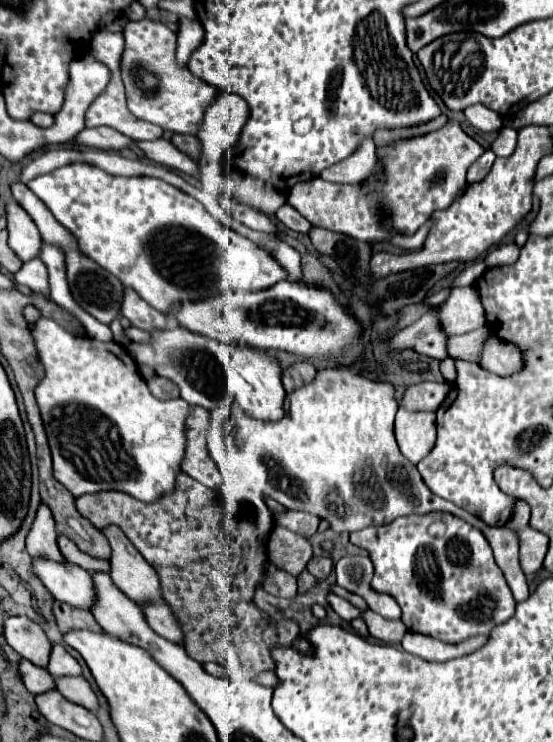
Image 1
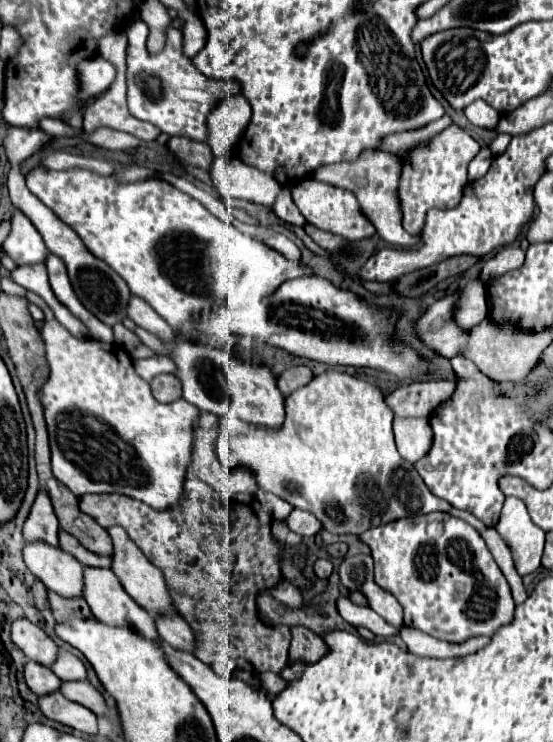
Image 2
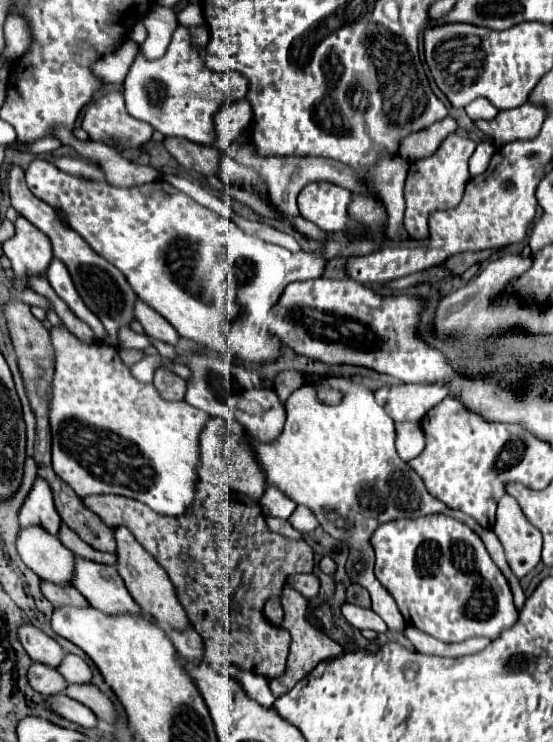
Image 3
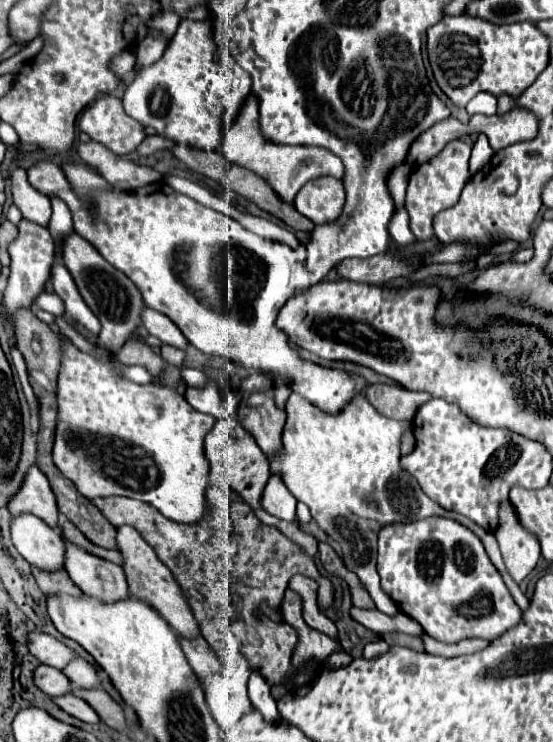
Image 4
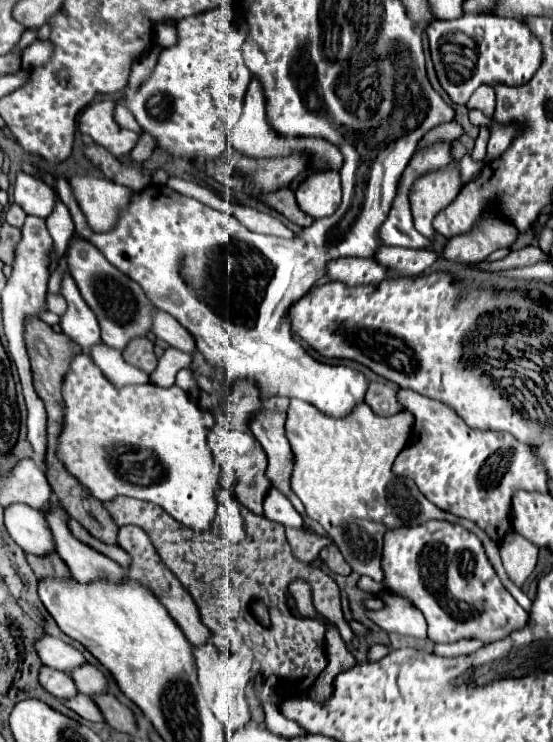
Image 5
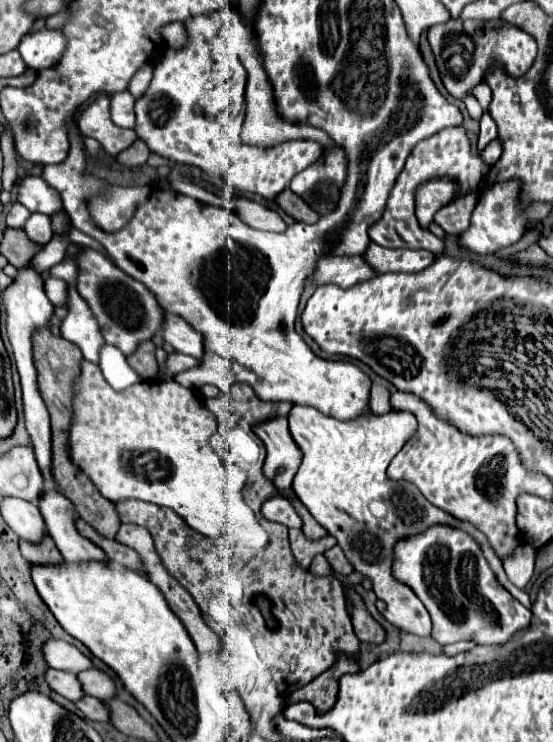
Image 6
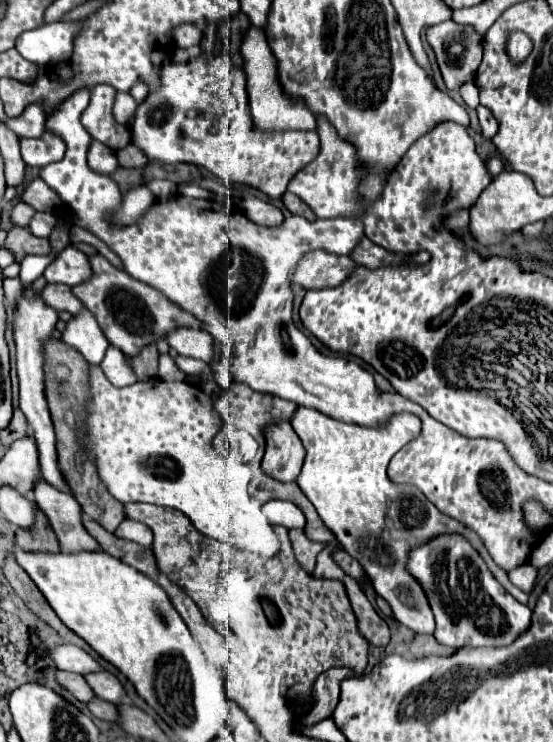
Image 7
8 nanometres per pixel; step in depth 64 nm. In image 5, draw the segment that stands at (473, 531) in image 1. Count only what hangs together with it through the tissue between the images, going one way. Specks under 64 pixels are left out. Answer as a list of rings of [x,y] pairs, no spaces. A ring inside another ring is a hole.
[[[432,520],[420,526],[402,526],[388,530],[384,534],[382,548],[382,572],[384,580],[379,583],[366,576],[360,577],[359,588],[371,594],[388,590],[412,602],[424,614],[428,624],[428,638],[432,642],[458,642],[464,638],[478,638],[488,644],[508,636],[512,630],[524,628],[528,622],[528,612],[520,604],[516,604],[516,600],[506,592],[492,564],[486,560],[482,542],[458,524],[446,520]]]

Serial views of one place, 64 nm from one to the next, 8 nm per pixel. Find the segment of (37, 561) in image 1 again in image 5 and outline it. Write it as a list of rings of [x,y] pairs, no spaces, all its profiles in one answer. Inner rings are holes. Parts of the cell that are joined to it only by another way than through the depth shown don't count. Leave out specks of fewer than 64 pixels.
[[[14,504],[6,508],[6,528],[12,540],[26,552],[36,556],[46,556],[48,552],[56,552],[56,544],[50,532],[46,518],[26,504]]]

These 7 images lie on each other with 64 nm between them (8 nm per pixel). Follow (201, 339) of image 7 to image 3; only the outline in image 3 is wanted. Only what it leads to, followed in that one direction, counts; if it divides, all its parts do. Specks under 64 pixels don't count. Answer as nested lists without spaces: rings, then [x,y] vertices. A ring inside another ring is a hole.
[[[136,300],[134,304],[134,318],[142,324],[148,336],[162,340],[166,344],[172,344],[172,346],[178,342],[178,332],[172,328],[172,324],[168,324],[156,310],[152,310],[142,300]]]

